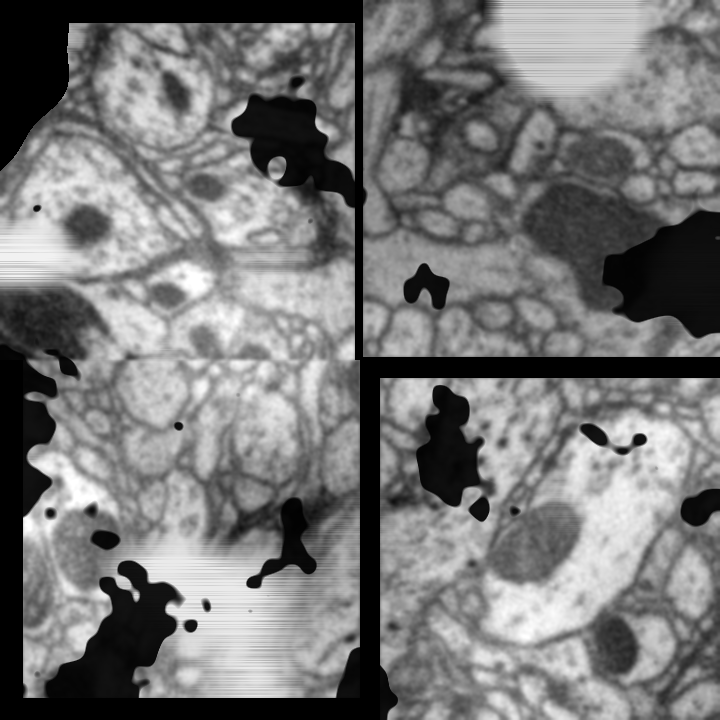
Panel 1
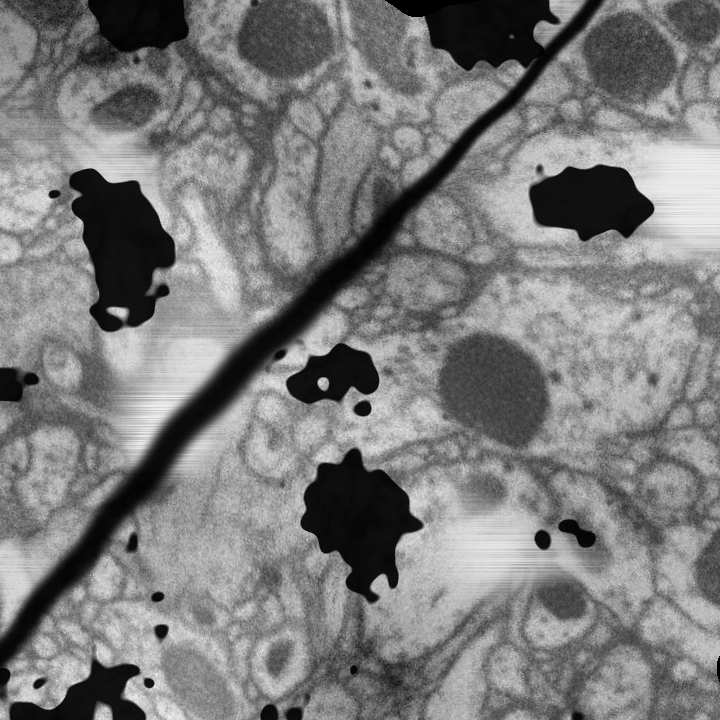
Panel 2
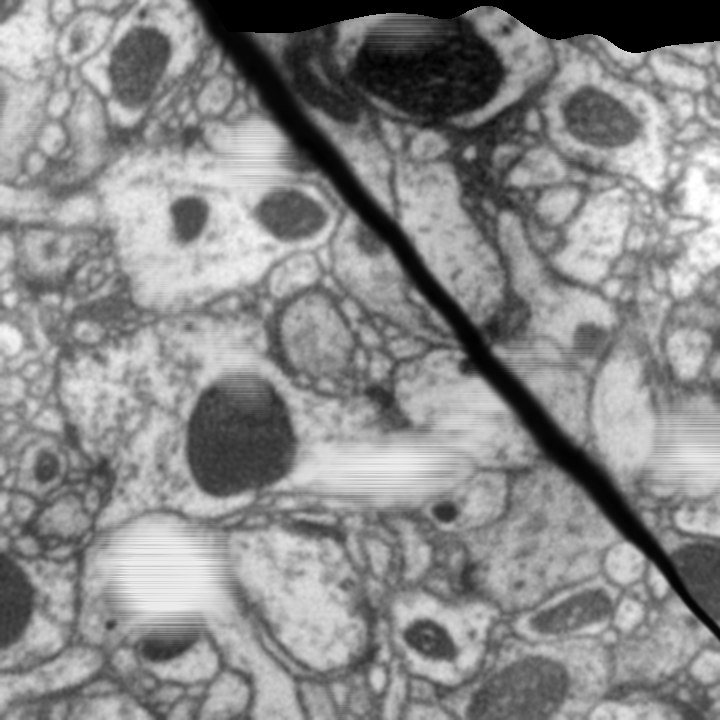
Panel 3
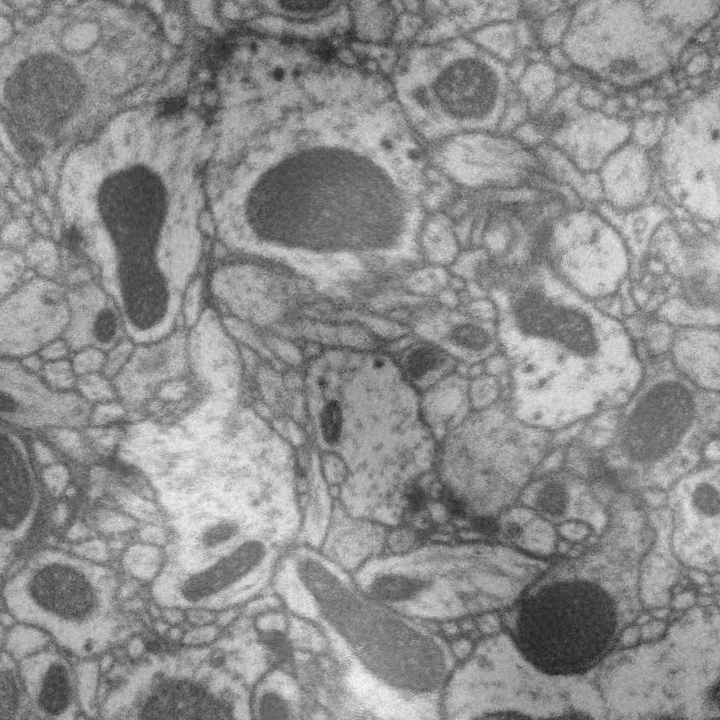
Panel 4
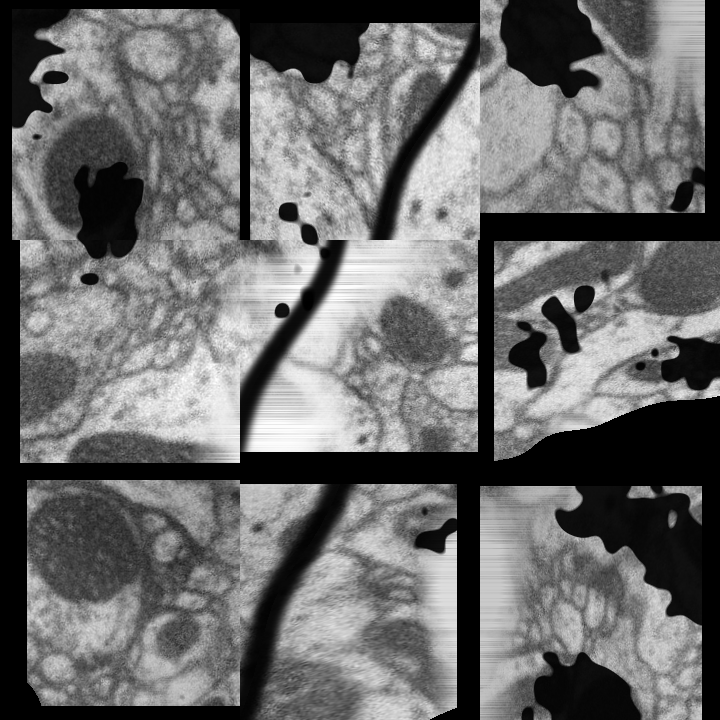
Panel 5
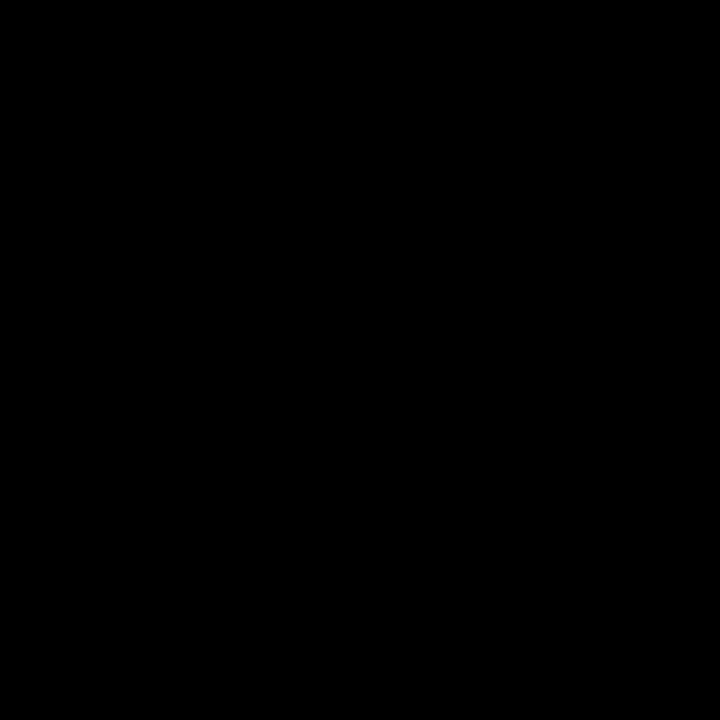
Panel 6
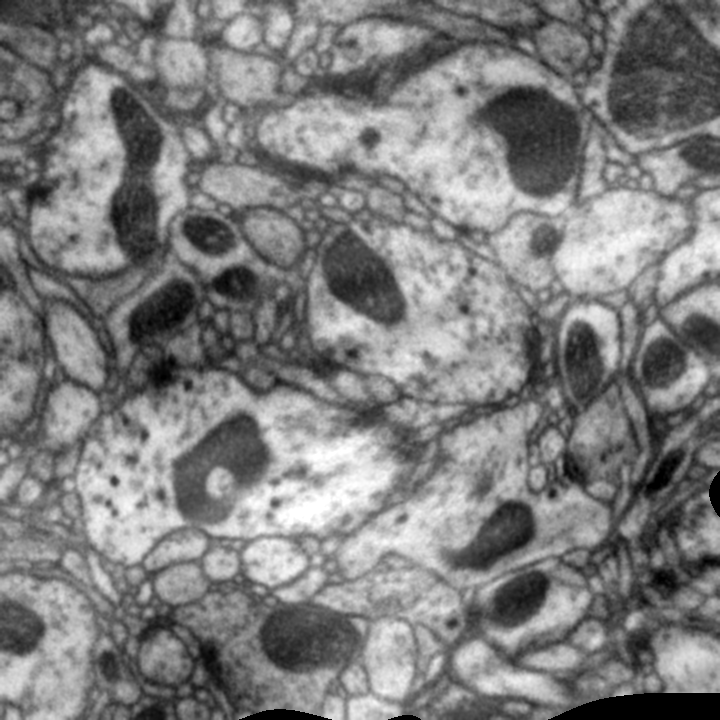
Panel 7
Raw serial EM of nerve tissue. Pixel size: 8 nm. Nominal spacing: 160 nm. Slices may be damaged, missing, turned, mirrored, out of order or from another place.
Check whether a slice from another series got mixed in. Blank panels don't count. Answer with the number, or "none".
none

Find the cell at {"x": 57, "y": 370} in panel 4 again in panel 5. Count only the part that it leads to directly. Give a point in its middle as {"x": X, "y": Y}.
{"x": 608, "y": 186}

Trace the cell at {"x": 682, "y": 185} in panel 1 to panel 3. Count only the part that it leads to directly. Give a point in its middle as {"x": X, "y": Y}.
{"x": 628, "y": 614}

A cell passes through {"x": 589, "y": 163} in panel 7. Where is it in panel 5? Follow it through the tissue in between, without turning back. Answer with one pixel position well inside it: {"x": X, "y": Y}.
{"x": 361, "y": 508}

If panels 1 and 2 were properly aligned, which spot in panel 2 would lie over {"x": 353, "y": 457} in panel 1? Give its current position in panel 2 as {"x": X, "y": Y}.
{"x": 444, "y": 279}

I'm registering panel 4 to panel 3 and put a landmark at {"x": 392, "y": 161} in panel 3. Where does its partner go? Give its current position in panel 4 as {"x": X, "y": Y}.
{"x": 68, "y": 433}

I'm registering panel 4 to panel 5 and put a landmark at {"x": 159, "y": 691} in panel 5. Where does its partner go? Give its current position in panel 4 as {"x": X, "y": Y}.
{"x": 16, "y": 626}

